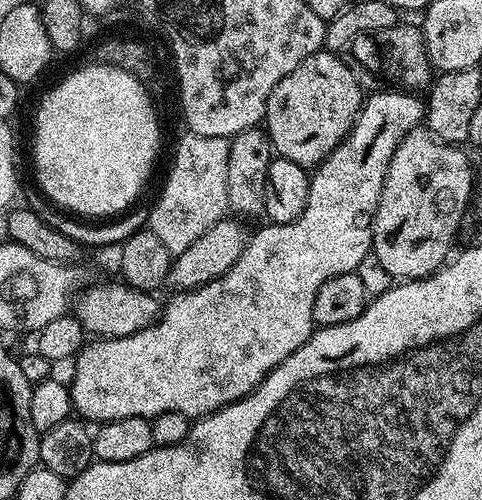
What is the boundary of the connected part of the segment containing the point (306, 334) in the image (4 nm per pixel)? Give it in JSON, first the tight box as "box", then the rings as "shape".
{"box":[68,87,424,423],"shape":[[[397,87],[386,92],[390,93],[374,93],[371,97],[369,94],[363,100],[362,109],[358,113],[358,118],[354,121],[354,126],[350,128],[350,134],[324,158],[321,165],[313,170],[310,179],[310,190],[308,191],[308,203],[301,215],[292,223],[287,225],[266,223],[266,226],[255,237],[253,234],[247,240],[240,259],[236,259],[236,263],[224,276],[220,279],[212,279],[212,283],[202,285],[198,289],[175,292],[173,294],[174,298],[167,305],[165,302],[161,306],[158,320],[152,322],[148,327],[144,327],[144,331],[136,331],[136,335],[128,335],[127,337],[94,339],[83,344],[82,352],[78,354],[73,362],[73,365],[75,364],[74,378],[69,378],[68,381],[72,403],[74,404],[74,413],[79,418],[85,419],[87,422],[101,423],[103,421],[115,421],[116,419],[128,419],[129,417],[153,419],[165,413],[179,413],[191,419],[207,417],[210,413],[215,413],[217,409],[222,409],[226,405],[231,405],[232,402],[248,396],[279,363],[284,359],[288,359],[288,355],[292,355],[292,351],[304,347],[304,343],[313,335],[316,328],[314,316],[312,315],[312,303],[316,303],[316,291],[320,291],[320,287],[324,283],[328,283],[328,279],[332,279],[336,275],[355,272],[360,262],[365,257],[371,256],[374,243],[374,226],[368,223],[368,215],[373,214],[374,208],[378,206],[380,191],[384,187],[384,179],[388,171],[388,163],[392,163],[392,155],[396,151],[396,147],[400,147],[403,139],[412,130],[419,128],[424,121],[424,101],[421,96],[410,91],[403,91]]]}

